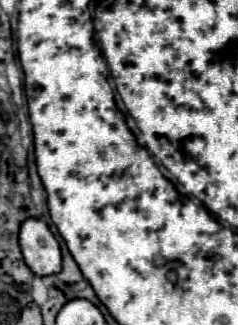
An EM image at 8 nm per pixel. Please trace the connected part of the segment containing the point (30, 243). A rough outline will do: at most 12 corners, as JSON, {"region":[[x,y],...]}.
{"region":[[25,220],[19,244],[37,276],[61,272],[63,256],[45,222]]}

